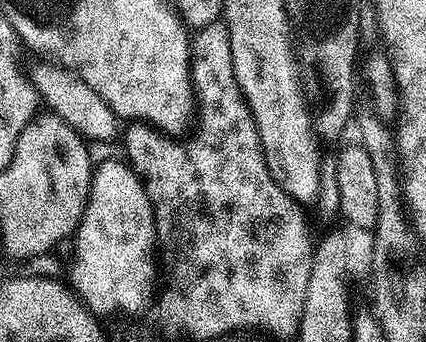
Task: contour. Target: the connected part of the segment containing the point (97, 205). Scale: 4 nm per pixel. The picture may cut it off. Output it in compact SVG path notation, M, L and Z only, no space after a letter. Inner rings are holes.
M110 158L94 166L94 179L90 182L90 198L82 213L76 231L78 251L74 254L74 267L70 270L69 285L75 294L94 311L103 316L112 310L138 310L150 302L154 294L154 277L159 277L156 265L156 239L154 237L154 209L137 174L125 161Z

